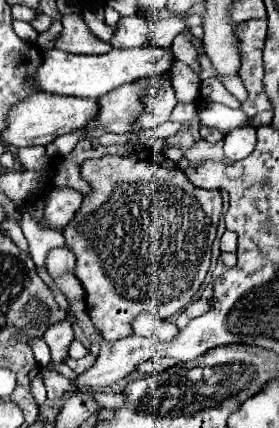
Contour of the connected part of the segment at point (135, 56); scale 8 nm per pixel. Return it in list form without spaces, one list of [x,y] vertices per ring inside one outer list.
[[[144,44],[140,48],[122,48],[122,50],[112,50],[100,56],[78,56],[78,54],[68,54],[62,50],[46,50],[44,52],[44,62],[36,72],[36,84],[44,92],[58,92],[64,96],[82,96],[82,98],[100,98],[122,84],[130,84],[136,80],[152,78],[152,76],[162,76],[168,74],[174,66],[176,58],[172,50]]]

